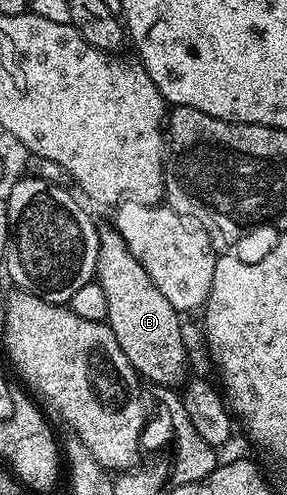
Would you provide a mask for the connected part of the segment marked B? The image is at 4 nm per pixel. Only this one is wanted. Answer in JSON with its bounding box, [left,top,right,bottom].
[96,225,186,388]

